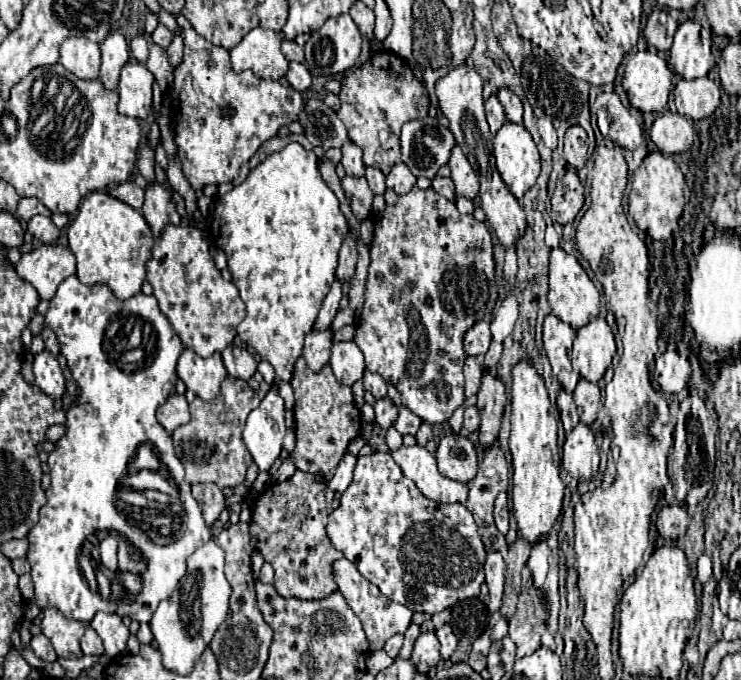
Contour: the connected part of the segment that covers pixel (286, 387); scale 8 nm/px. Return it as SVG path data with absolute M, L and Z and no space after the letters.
M277 381L275 382L279 388L279 395L284 400L286 410L292 410L295 404L294 392L289 382Z

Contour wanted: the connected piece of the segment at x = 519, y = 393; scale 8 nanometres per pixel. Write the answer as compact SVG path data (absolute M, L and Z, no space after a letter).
M519 360L513 366L511 386L511 436L509 450L513 456L513 512L519 524L519 534L531 544L547 534L561 514L565 484L559 478L559 448L557 448L557 418L553 414L543 378L531 360Z

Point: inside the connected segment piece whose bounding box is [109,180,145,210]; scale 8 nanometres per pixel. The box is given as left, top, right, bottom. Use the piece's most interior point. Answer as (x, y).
(128, 192)

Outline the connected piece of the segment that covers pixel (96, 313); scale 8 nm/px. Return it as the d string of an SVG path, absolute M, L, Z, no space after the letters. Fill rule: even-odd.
M69 276L59 284L57 294L51 298L51 308L45 314L45 324L57 334L61 354L65 354L67 366L73 378L77 380L81 394L75 400L75 404L67 410L67 434L57 442L57 448L49 454L51 488L45 492L47 504L41 508L39 522L33 526L33 530L27 536L31 544L27 558L31 562L31 576L35 584L35 604L41 610L57 608L63 616L85 624L89 624L97 612L119 614L121 608L131 620L149 622L157 604L169 598L169 594L177 588L177 582L185 576L185 568L187 568L185 560L211 538L211 532L203 522L201 508L191 496L191 486L185 482L185 470L181 466L181 460L175 456L171 436L155 418L157 406L161 406L169 398L175 386L177 380L175 364L185 346L181 338L175 334L175 330L171 328L167 316L159 310L155 296L147 296L139 292L129 300L117 300L107 286L101 284L85 286L79 282L77 276ZM143 442L153 446L157 458L167 466L171 478L181 488L179 516L161 516L155 514L155 510L153 514L137 512L137 508L127 506L117 496L119 480L127 474L127 466L135 458L137 446ZM97 530L115 530L123 534L135 548L141 550L143 560L147 562L147 572L143 572L141 576L143 590L137 594L135 602L130 602L127 606L105 600L98 591L91 590L77 562L83 540Z

